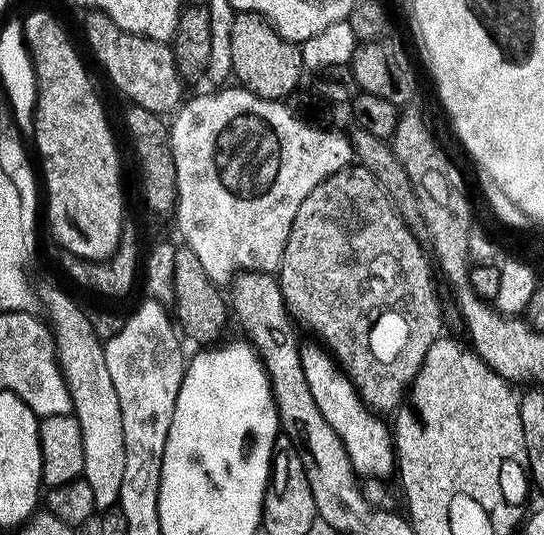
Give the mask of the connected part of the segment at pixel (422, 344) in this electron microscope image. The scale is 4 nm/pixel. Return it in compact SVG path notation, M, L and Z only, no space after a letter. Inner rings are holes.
M350 168L331 176L323 184L319 184L319 188L315 188L315 192L311 192L311 196L307 196L307 200L303 200L303 208L299 208L299 216L295 216L289 243L285 254L281 257L279 281L290 317L293 318L294 323L300 324L302 327L305 325L318 338L314 339L323 344L324 349L333 355L339 363L340 369L356 386L365 405L381 416L386 416L385 414L389 413L392 415L394 412L400 411L409 391L413 388L414 380L423 368L423 360L427 360L431 348L443 337L444 330L441 329L445 326L445 314L441 311L441 298L437 295L437 282L433 279L435 266L430 255L425 255L425 249L423 243L413 235L409 225L401 219L399 212L391 204L387 192L383 192L379 180L375 180L375 176L371 172L360 168Z

